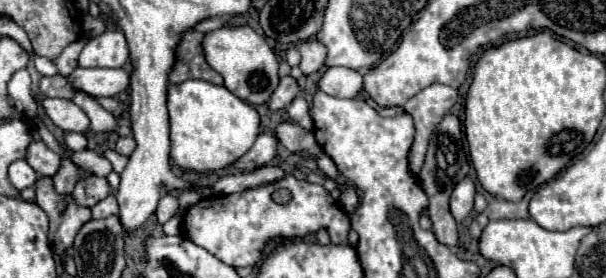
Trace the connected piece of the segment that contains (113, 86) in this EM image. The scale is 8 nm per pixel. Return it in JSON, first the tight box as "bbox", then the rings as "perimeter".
{"bbox":[67,67,129,97],"perimeter":[[[77,67],[67,75],[67,81],[75,91],[83,91],[91,97],[115,97],[129,87],[129,73],[125,69],[81,69]]]}

